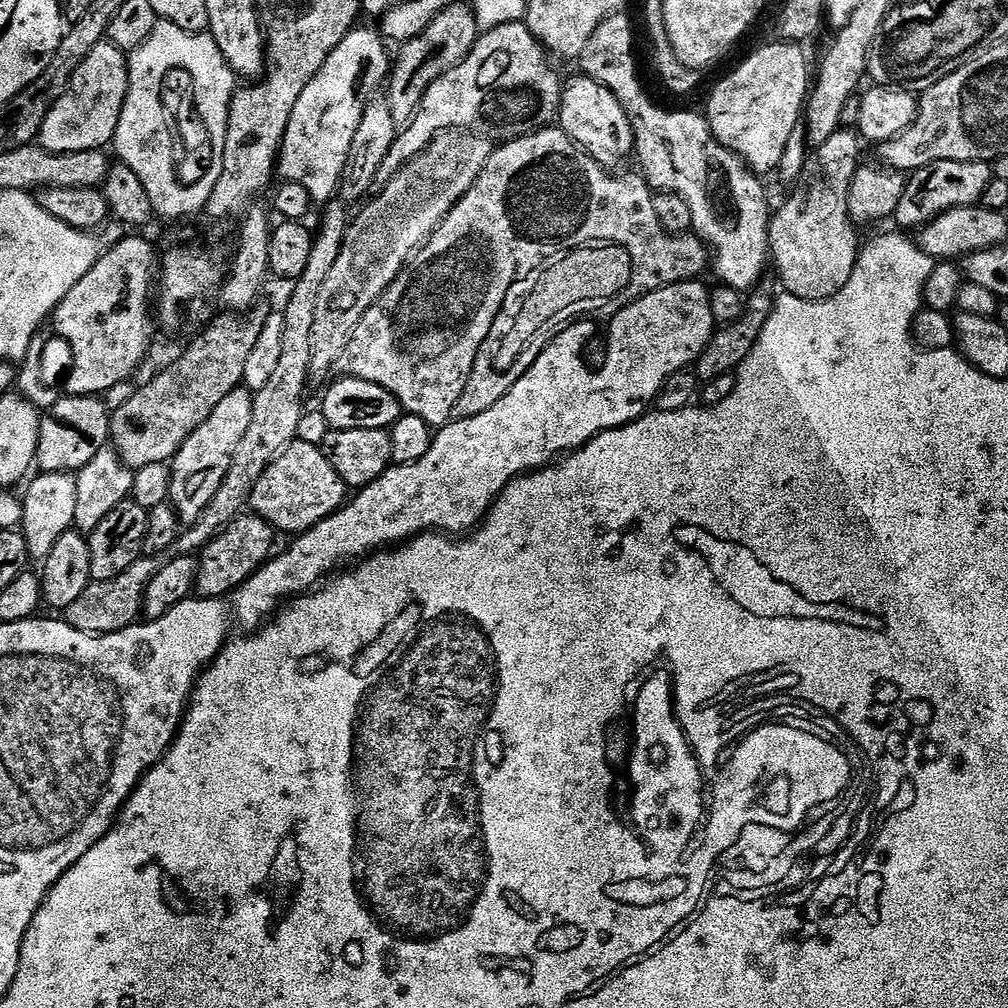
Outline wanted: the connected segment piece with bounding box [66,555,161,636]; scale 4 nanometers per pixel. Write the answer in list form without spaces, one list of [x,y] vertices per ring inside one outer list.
[[[141,555],[140,559],[134,562],[134,566],[126,566],[126,570],[118,574],[118,578],[98,580],[89,584],[75,602],[70,602],[66,610],[68,624],[74,626],[74,630],[90,632],[94,636],[105,636],[118,630],[126,630],[141,619],[146,586],[150,578],[158,574],[160,566],[161,561],[157,557]]]

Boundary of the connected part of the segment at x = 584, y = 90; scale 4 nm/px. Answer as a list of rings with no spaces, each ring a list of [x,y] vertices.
[[[576,74],[569,84],[567,81],[563,85],[560,93],[558,127],[573,144],[583,148],[590,158],[594,158],[594,162],[609,170],[616,170],[627,156],[633,155],[632,127],[618,98],[614,98],[614,94],[606,90],[606,86],[583,74]]]

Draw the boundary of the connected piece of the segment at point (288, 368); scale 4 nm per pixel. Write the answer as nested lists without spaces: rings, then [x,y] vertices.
[[[339,198],[325,203],[322,210],[324,210],[324,217],[320,220],[320,233],[319,230],[315,233],[313,249],[306,270],[303,270],[301,276],[291,285],[292,293],[289,294],[288,301],[282,305],[284,325],[282,326],[282,355],[278,366],[274,370],[270,382],[266,382],[266,386],[262,386],[262,390],[255,392],[252,397],[254,414],[250,414],[250,427],[246,429],[246,438],[242,438],[242,442],[238,442],[238,450],[234,450],[230,470],[226,474],[226,478],[222,478],[222,486],[218,486],[218,494],[214,494],[210,506],[206,506],[206,510],[196,519],[195,524],[187,530],[181,531],[176,540],[175,555],[190,556],[199,553],[200,549],[205,548],[227,524],[241,515],[249,507],[252,491],[258,478],[273,464],[277,456],[286,451],[292,445],[293,440],[301,435],[300,423],[304,420],[304,387],[307,386],[308,380],[310,381],[310,334],[314,334],[314,310],[318,310],[318,294],[322,294],[322,282],[326,282],[326,274],[330,274],[334,262],[338,262],[338,254],[342,254],[342,242],[346,238],[350,223],[349,205]]]

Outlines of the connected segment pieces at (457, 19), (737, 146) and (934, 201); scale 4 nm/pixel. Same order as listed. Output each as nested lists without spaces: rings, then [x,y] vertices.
[[[453,2],[446,6],[446,10],[436,15],[430,26],[422,30],[422,34],[399,45],[400,53],[397,56],[395,53],[394,63],[386,81],[386,89],[388,88],[386,99],[397,126],[411,122],[426,90],[430,90],[430,86],[438,78],[442,78],[442,74],[454,70],[454,66],[464,61],[466,54],[470,54],[470,50],[475,46],[481,31],[476,16],[472,13],[472,7],[467,2]]]
[[[775,42],[748,56],[716,89],[708,100],[706,119],[716,141],[740,157],[753,172],[775,173],[790,134],[801,123],[810,91],[808,56],[796,42]]]
[[[949,160],[930,162],[907,177],[904,193],[896,207],[895,223],[900,223],[904,228],[919,230],[946,210],[971,204],[979,205],[993,177],[993,165],[986,160],[982,162],[950,162]]]

